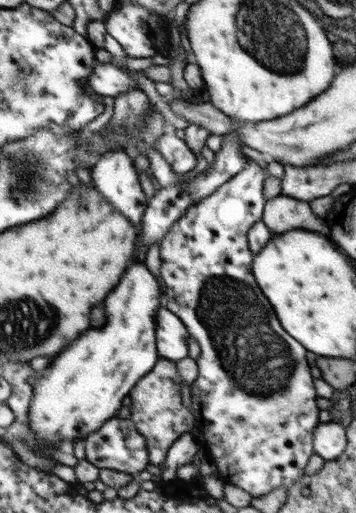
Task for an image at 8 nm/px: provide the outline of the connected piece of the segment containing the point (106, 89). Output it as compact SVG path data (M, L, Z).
M99 61L94 64L88 82L94 89L94 93L106 97L115 98L120 92L130 90L130 88L140 89L137 81L129 75L128 71L114 64L103 64Z

